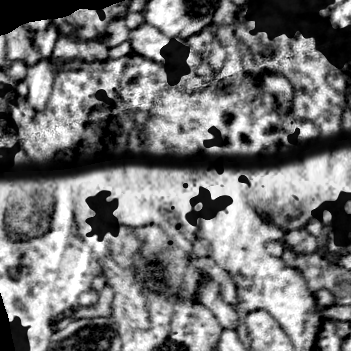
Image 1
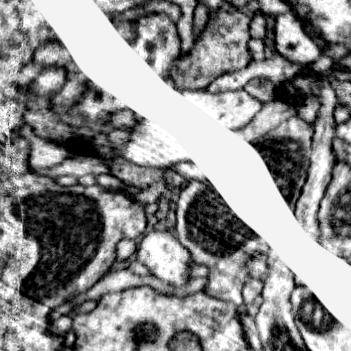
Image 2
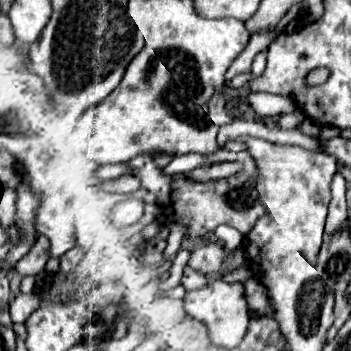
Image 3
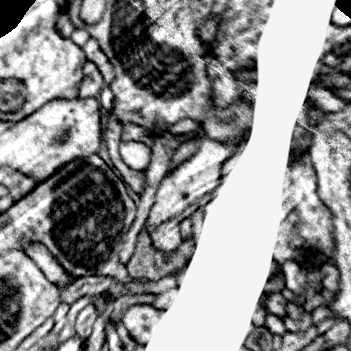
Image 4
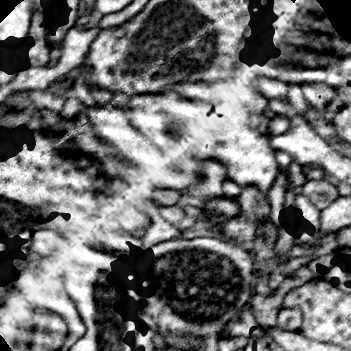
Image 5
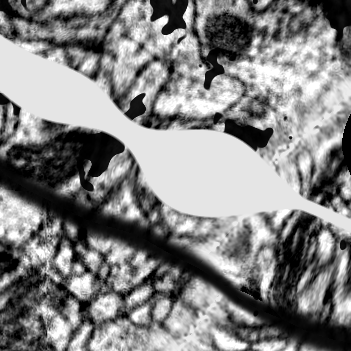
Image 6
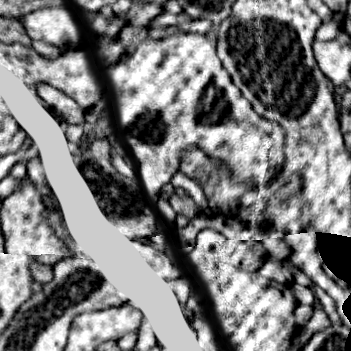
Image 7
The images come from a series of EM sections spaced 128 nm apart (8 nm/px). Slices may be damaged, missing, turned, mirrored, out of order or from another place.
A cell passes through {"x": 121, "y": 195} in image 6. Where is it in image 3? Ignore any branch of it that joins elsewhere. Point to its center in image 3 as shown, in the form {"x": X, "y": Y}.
{"x": 236, "y": 201}

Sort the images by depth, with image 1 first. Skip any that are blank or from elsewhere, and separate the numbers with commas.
1, 2, 4, 5, 7, 3, 6

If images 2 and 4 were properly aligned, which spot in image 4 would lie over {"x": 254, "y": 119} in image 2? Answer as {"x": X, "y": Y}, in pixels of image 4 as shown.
{"x": 129, "y": 248}

